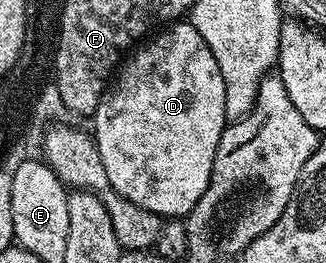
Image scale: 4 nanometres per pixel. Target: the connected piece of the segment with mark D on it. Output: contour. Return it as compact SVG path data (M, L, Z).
M174 22L163 27L157 34L151 35L141 46L135 47L125 57L121 67L117 69L108 90L102 93L102 100L98 103L97 110L94 111L92 123L94 123L94 128L92 127L94 145L98 148L100 158L104 162L104 174L108 174L111 188L115 188L120 195L128 198L128 202L136 202L136 206L157 216L163 218L189 216L196 206L196 202L200 202L200 194L204 194L204 190L208 186L212 174L212 162L216 158L216 146L228 123L226 99L224 98L224 74L220 74L220 66L216 66L216 58L212 55L212 50L208 50L208 42L204 42L204 38L200 38L200 30L196 30L196 26L189 22Z

